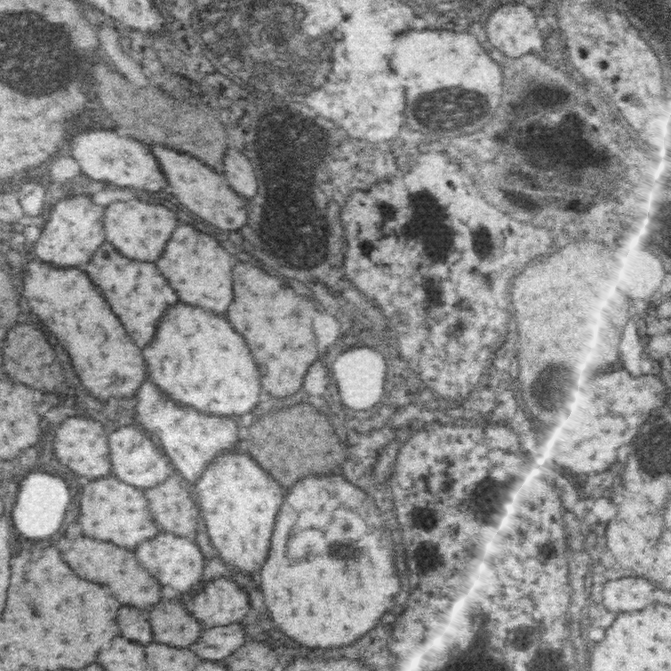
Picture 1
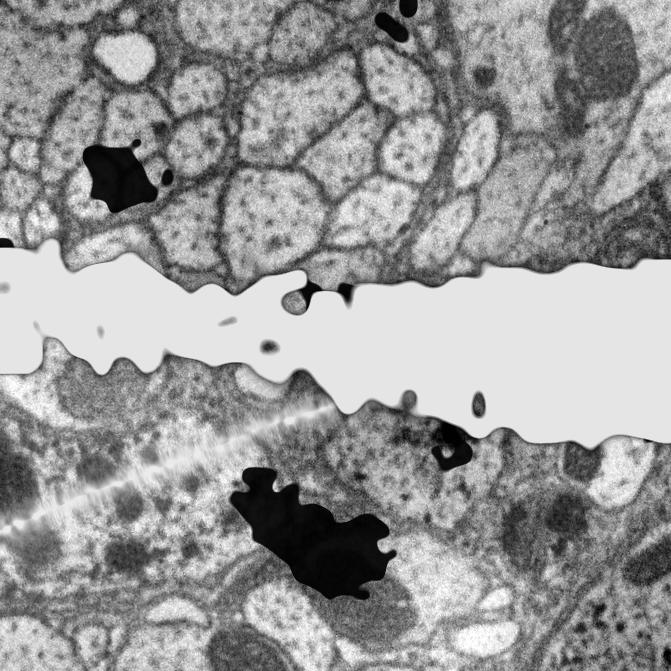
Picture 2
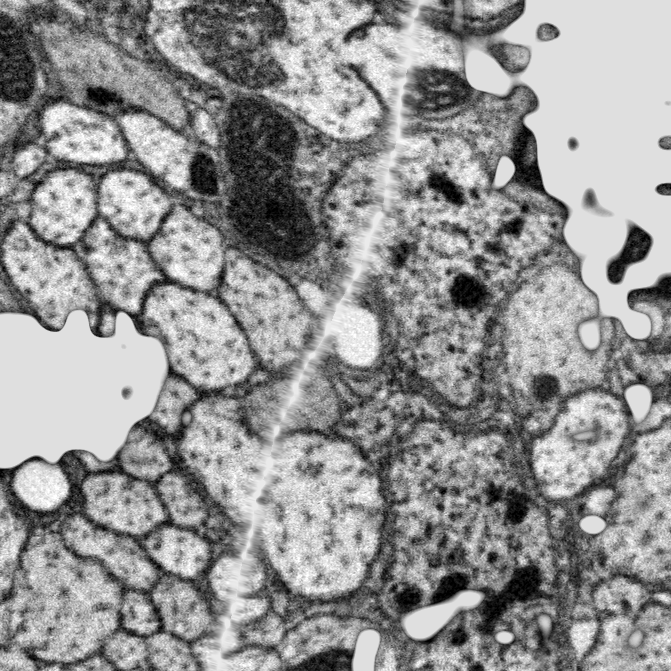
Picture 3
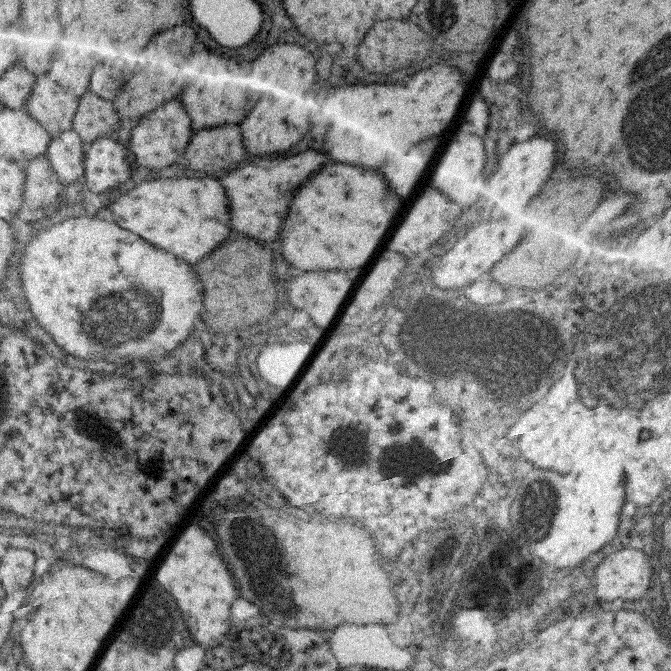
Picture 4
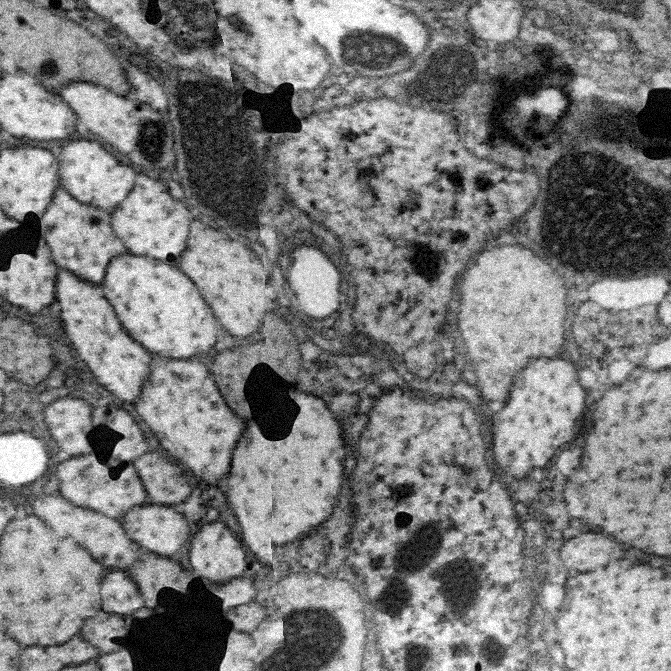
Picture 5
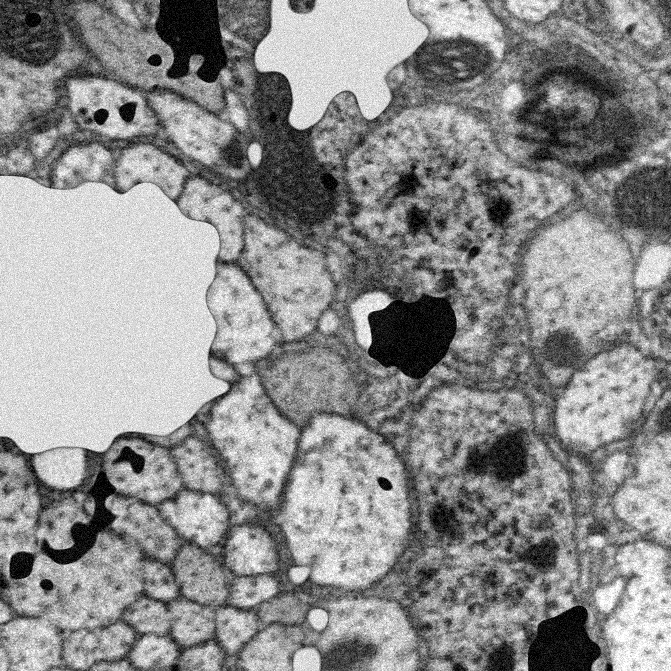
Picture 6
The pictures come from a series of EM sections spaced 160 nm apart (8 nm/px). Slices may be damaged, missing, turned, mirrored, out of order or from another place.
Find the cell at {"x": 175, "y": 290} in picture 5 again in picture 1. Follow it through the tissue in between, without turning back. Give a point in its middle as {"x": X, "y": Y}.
{"x": 197, "y": 361}

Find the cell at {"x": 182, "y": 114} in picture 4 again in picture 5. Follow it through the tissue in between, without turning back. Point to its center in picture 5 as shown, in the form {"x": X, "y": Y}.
{"x": 162, "y": 530}

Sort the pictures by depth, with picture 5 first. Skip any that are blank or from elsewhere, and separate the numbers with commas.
5, 3, 6, 1, 4, 2

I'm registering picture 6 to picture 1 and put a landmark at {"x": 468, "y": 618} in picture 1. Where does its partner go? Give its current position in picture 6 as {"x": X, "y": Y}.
{"x": 488, "y": 587}

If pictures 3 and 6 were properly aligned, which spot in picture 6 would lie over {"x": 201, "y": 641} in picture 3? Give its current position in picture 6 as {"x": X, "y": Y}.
{"x": 222, "y": 602}

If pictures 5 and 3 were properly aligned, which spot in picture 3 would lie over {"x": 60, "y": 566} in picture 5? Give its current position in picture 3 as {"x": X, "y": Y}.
{"x": 81, "y": 581}

